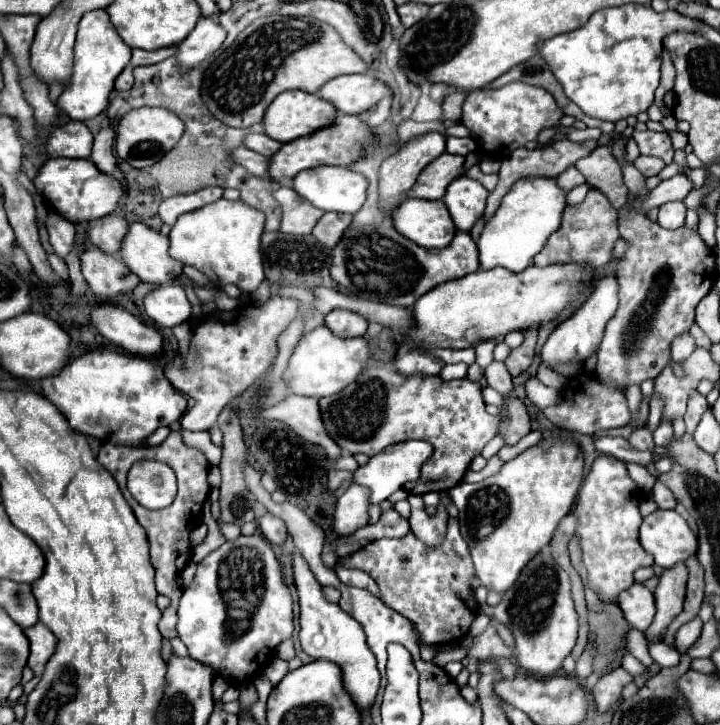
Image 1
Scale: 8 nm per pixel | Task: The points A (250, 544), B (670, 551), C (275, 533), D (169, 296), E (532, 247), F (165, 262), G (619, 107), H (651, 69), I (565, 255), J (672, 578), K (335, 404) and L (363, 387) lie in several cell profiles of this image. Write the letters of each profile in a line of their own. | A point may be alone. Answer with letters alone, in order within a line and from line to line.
A
B
C
D
E
F
G H
I
J
K L

